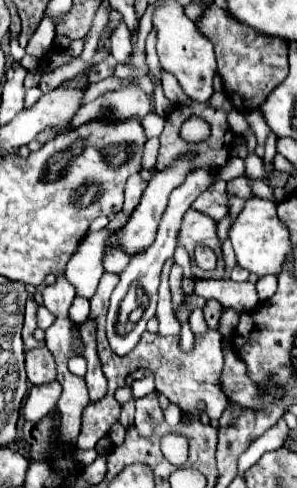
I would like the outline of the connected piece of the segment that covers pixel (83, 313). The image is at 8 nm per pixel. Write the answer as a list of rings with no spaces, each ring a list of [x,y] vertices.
[[[76,296],[69,309],[69,317],[71,317],[71,320],[76,324],[81,324],[87,319],[89,312],[89,300]]]

